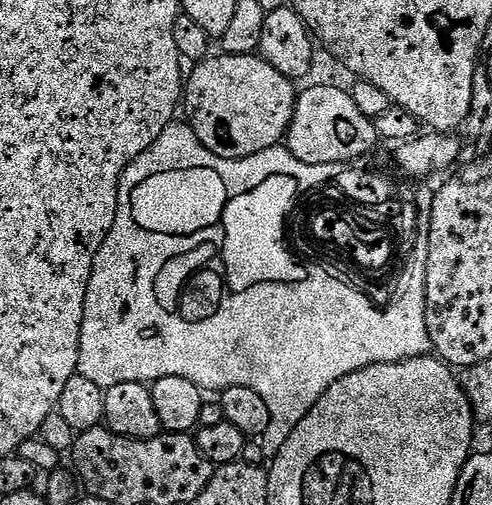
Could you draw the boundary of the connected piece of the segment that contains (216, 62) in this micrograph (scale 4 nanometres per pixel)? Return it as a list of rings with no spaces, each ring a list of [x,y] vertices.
[[[260,54],[226,55],[202,59],[196,64],[193,72],[188,72],[183,83],[183,111],[186,111],[187,122],[193,128],[195,137],[211,153],[224,159],[242,159],[255,153],[263,153],[263,149],[278,146],[288,136],[289,126],[293,120],[293,110],[299,94],[294,80],[283,77],[279,69],[275,69],[262,59]]]

